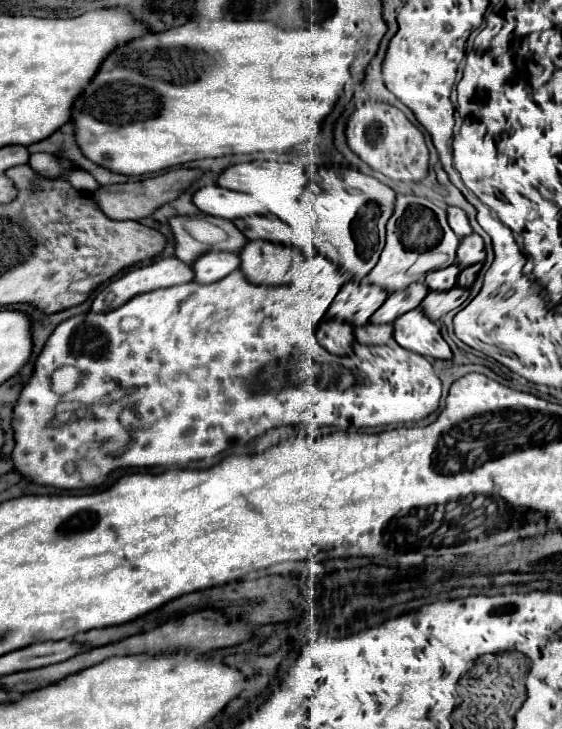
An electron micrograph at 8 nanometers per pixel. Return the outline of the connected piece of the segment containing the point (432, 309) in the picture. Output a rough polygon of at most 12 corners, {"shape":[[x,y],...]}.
{"shape":[[469,290],[429,292],[421,302],[429,320],[437,322],[449,310],[459,308]]}

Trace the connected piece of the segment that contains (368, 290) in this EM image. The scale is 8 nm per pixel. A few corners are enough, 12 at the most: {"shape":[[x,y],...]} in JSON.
{"shape":[[347,282],[327,318],[365,326],[387,294]]}

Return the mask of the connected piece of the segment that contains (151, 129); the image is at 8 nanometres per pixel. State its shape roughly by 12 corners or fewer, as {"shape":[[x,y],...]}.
{"shape":[[195,20],[111,52],[77,144],[141,176],[309,140],[357,38]]}

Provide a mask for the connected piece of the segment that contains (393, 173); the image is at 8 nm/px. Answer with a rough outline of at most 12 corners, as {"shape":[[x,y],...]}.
{"shape":[[369,102],[347,144],[391,180],[429,174],[423,132],[401,110]]}

